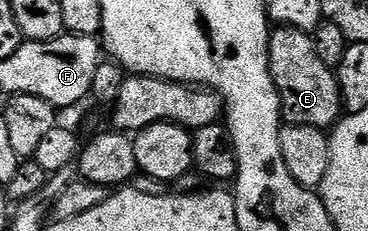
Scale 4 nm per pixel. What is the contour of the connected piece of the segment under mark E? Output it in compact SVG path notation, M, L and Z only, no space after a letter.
M276 26L268 35L268 67L278 90L280 113L285 123L327 131L340 121L342 117L342 103L336 72L333 67L322 64L318 52L314 48L314 40L311 33L295 30L293 26Z

